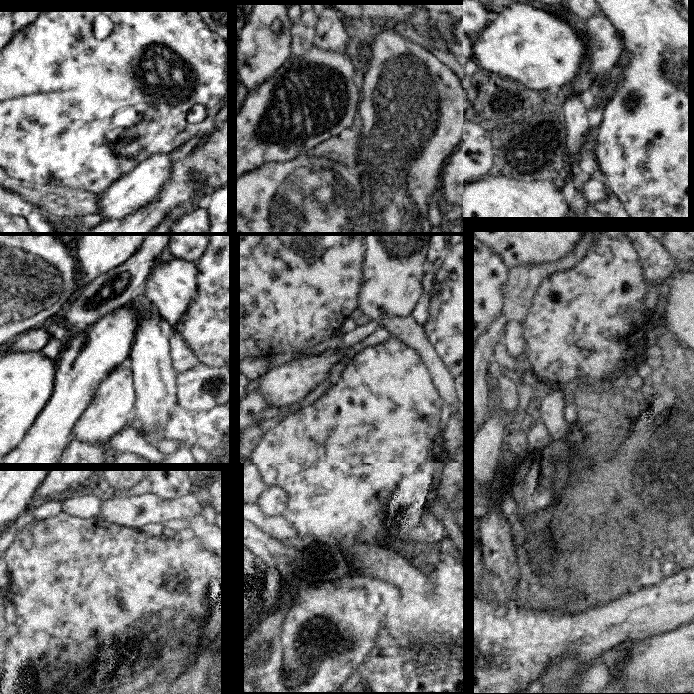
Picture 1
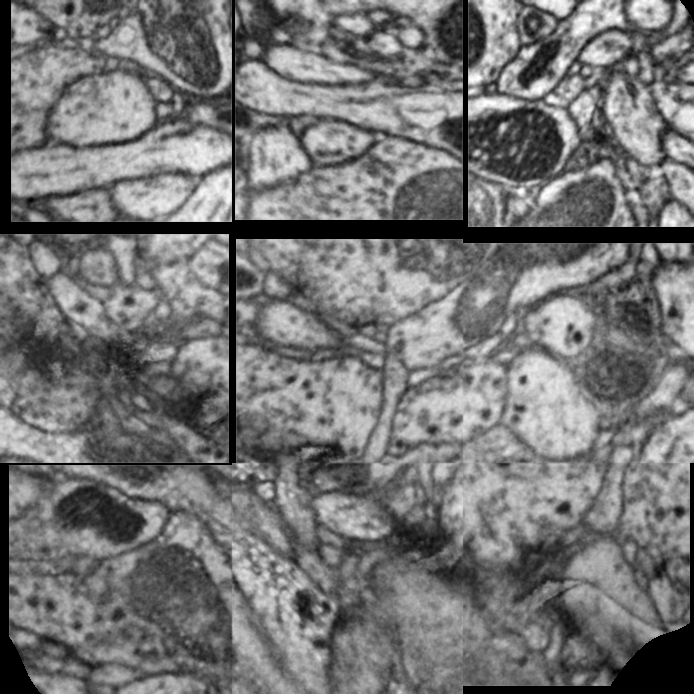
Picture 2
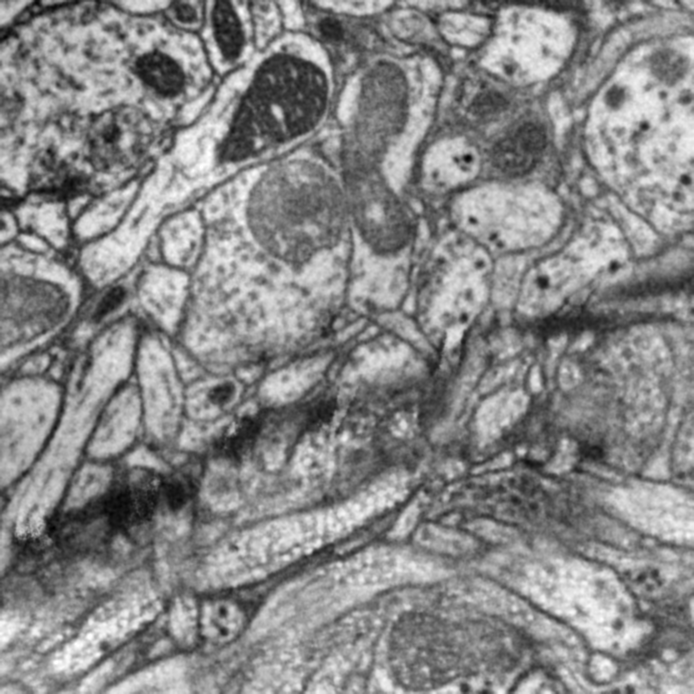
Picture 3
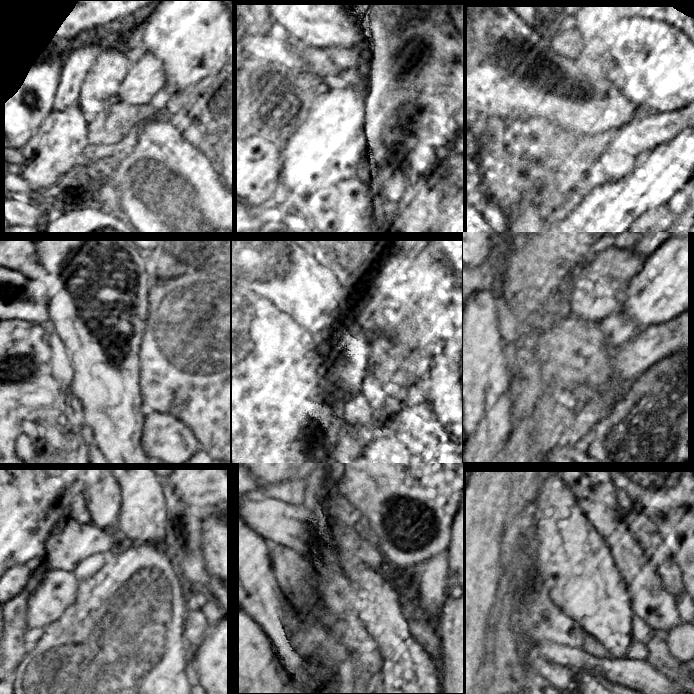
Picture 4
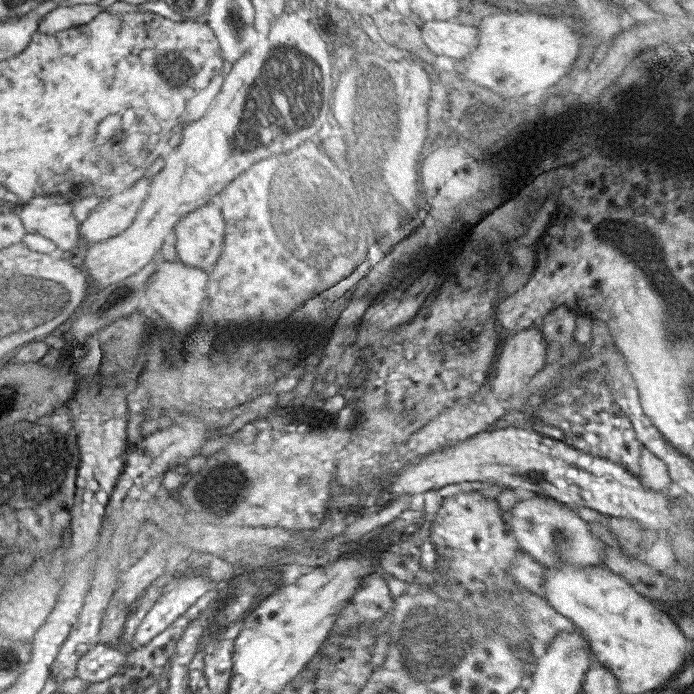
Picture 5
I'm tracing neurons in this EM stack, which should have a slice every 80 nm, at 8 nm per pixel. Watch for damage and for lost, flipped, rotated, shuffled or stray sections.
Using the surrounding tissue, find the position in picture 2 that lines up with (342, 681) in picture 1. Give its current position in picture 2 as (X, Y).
(89, 556)

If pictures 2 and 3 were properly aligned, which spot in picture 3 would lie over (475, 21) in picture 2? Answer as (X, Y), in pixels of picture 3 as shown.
(151, 58)

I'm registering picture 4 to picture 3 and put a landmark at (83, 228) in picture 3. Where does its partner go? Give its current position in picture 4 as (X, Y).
(103, 516)

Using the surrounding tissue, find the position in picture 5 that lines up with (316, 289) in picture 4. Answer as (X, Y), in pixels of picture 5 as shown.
(399, 294)

